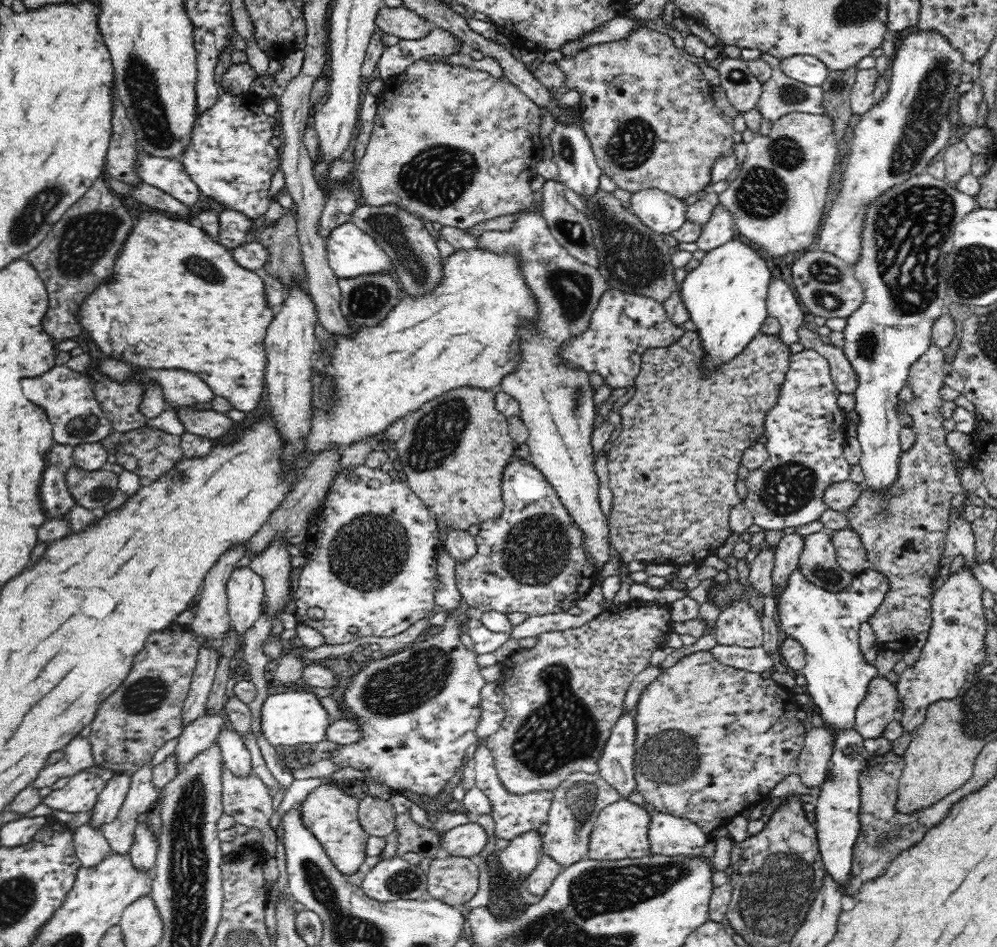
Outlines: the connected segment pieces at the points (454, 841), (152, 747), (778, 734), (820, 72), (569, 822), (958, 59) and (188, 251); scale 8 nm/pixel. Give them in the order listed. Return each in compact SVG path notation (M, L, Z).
M470 822L445 831L441 836L439 845L450 856L470 858L484 850L487 840L488 835L486 835L484 827L478 825L478 823Z
M183 625L168 626L162 631L149 634L142 652L134 658L128 676L101 702L93 721L89 724L91 728L89 739L95 766L112 770L114 773L132 774L143 764L150 763L156 750L167 740L180 736L183 729L183 704L195 666L198 664L198 650L200 642L196 641L193 631Z
M699 651L683 657L674 666L663 669L658 678L644 688L634 711L636 725L634 766L637 790L644 797L646 804L650 804L656 811L691 820L709 836L716 827L724 827L742 810L751 809L762 802L779 782L794 773L807 734L806 726L796 717L796 712L803 705L802 701L792 691L778 685L772 677L762 678L760 673L726 666L716 661L708 651Z
M795 54L790 58L780 59L780 69L786 77L808 86L821 86L830 74L826 65L811 55Z
M577 772L569 774L553 791L554 797L543 827L542 846L539 853L550 855L560 867L566 868L574 862L587 858L589 838L598 813L606 806L621 799L620 793L606 782L599 773Z
M920 31L910 34L898 48L890 60L887 79L889 83L888 96L871 110L864 113L854 130L851 152L846 163L846 171L842 176L842 188L832 208L825 216L820 226L820 238L816 248L829 252L841 258L848 266L860 260L862 254L862 230L866 220L868 206L878 200L886 190L906 182L908 178L922 175L932 164L934 158L940 157L942 150L950 140L950 121L948 114L952 100L957 96L956 87L960 84L962 74L966 72L966 61L960 50L954 49L942 35L934 31Z
M142 212L139 214L138 222L132 228L132 232L128 234L116 264L112 268L112 276L108 280L104 280L84 302L79 309L78 321L82 330L90 333L92 340L99 346L100 350L116 360L123 360L133 366L140 366L144 369L168 370L175 368L176 370L187 370L197 374L210 388L214 396L222 396L226 398L236 410L248 413L256 410L262 402L264 396L264 378L267 356L265 351L265 336L272 320L274 320L274 312L266 303L266 289L264 289L264 281L255 271L248 270L232 257L232 251L225 247L222 243L212 239L208 232L190 224L189 221L177 219L167 214L159 214L156 212Z

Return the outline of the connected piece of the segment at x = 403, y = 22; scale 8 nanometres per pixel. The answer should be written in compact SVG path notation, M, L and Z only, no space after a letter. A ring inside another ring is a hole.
M402 5L380 8L375 26L399 40L421 40L435 28L424 17Z

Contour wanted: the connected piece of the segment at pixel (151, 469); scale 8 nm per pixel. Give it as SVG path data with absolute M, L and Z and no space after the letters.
M146 425L130 430L130 432L112 430L100 443L106 447L107 453L112 452L116 455L116 462L120 466L123 466L126 471L137 474L145 482L158 480L184 458L181 435L168 434Z

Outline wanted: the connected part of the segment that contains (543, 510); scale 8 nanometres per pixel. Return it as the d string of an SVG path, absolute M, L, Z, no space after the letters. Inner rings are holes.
M512 455L502 475L501 489L504 512L498 518L490 518L480 524L480 532L475 537L476 555L468 562L455 566L463 606L474 606L482 612L525 612L531 617L566 613L572 606L582 604L584 596L599 580L599 571L590 561L584 549L584 537L578 531L578 525L572 521L572 516L564 509L554 487L535 465Z

